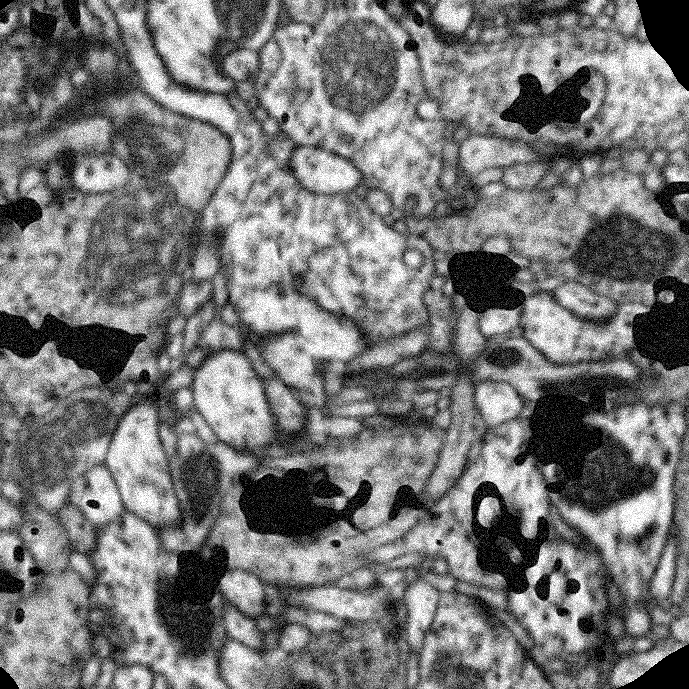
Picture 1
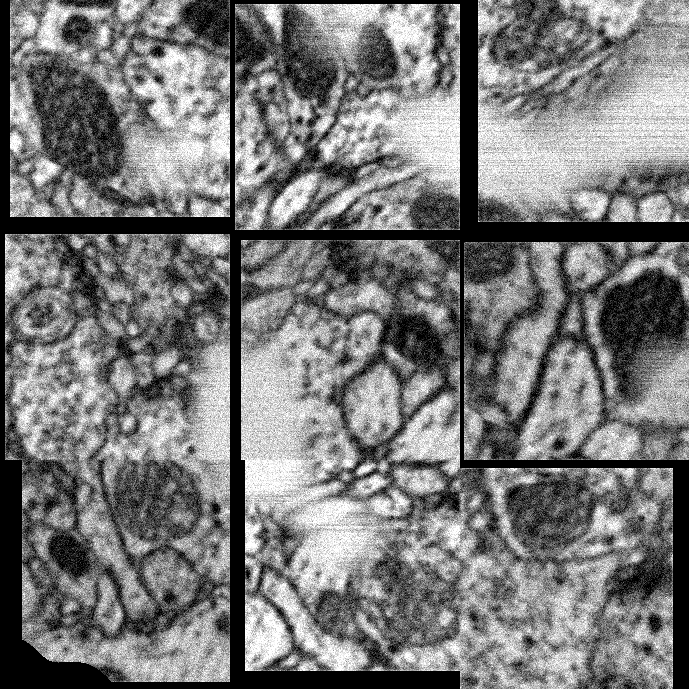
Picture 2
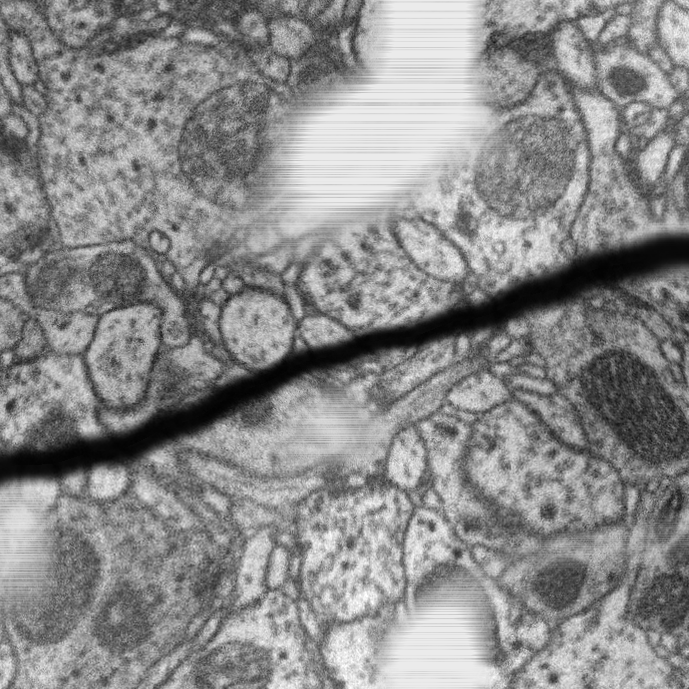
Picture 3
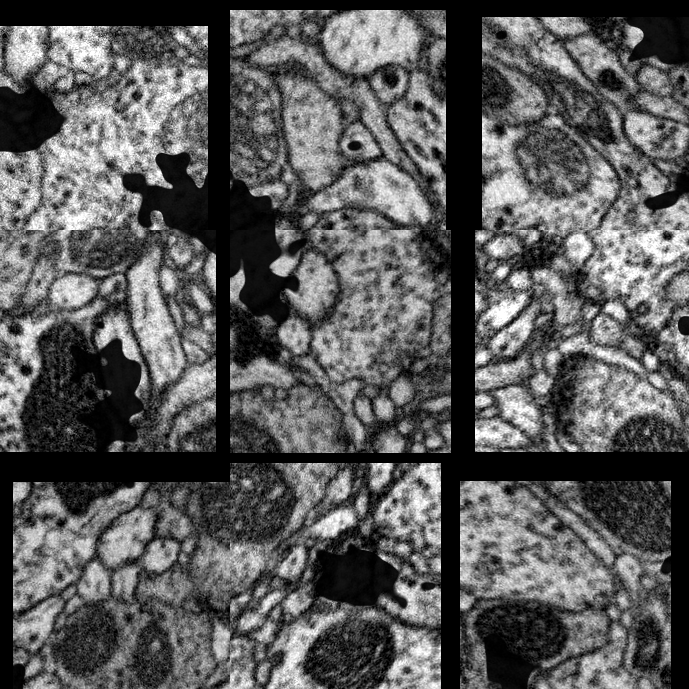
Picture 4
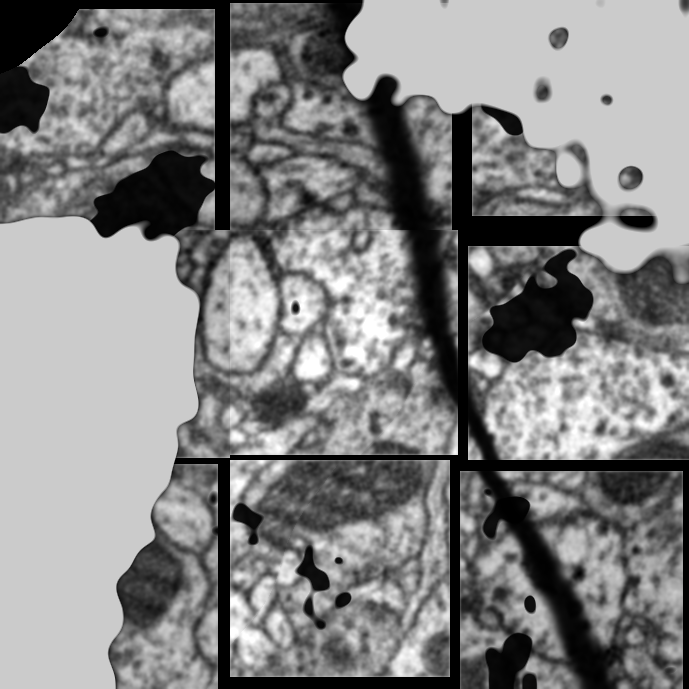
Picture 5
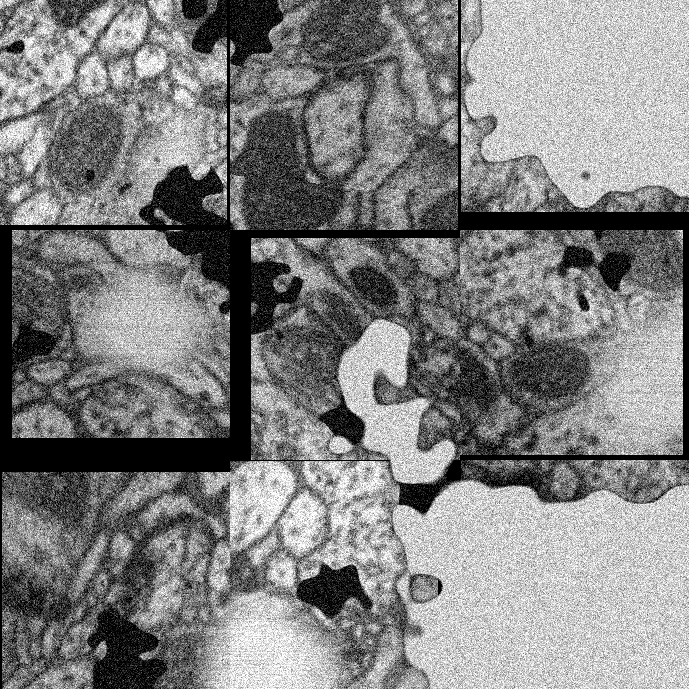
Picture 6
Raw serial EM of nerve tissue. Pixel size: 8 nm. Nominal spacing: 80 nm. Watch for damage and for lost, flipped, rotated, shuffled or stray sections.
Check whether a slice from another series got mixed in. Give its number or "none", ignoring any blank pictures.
none

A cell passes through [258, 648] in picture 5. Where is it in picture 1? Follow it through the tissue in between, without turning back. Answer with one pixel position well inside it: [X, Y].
[242, 666]

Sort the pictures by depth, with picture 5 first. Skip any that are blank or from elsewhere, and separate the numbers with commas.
5, 4, 6, 2, 3, 1

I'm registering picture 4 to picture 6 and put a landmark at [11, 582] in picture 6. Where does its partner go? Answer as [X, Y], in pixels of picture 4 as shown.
[220, 590]

